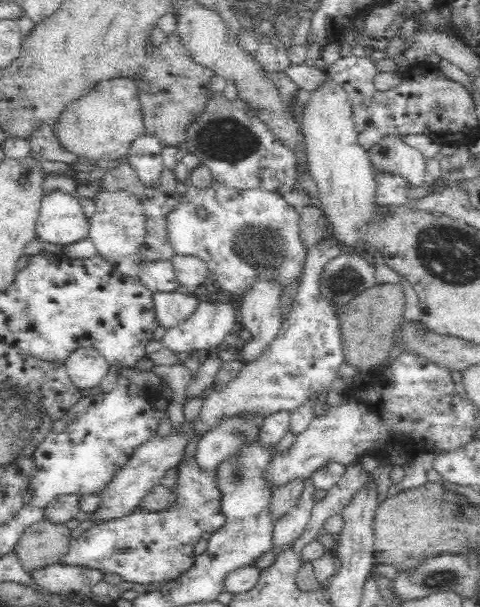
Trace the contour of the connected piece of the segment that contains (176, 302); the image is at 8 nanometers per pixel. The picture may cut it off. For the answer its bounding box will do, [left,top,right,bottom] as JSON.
[153,289,201,328]

